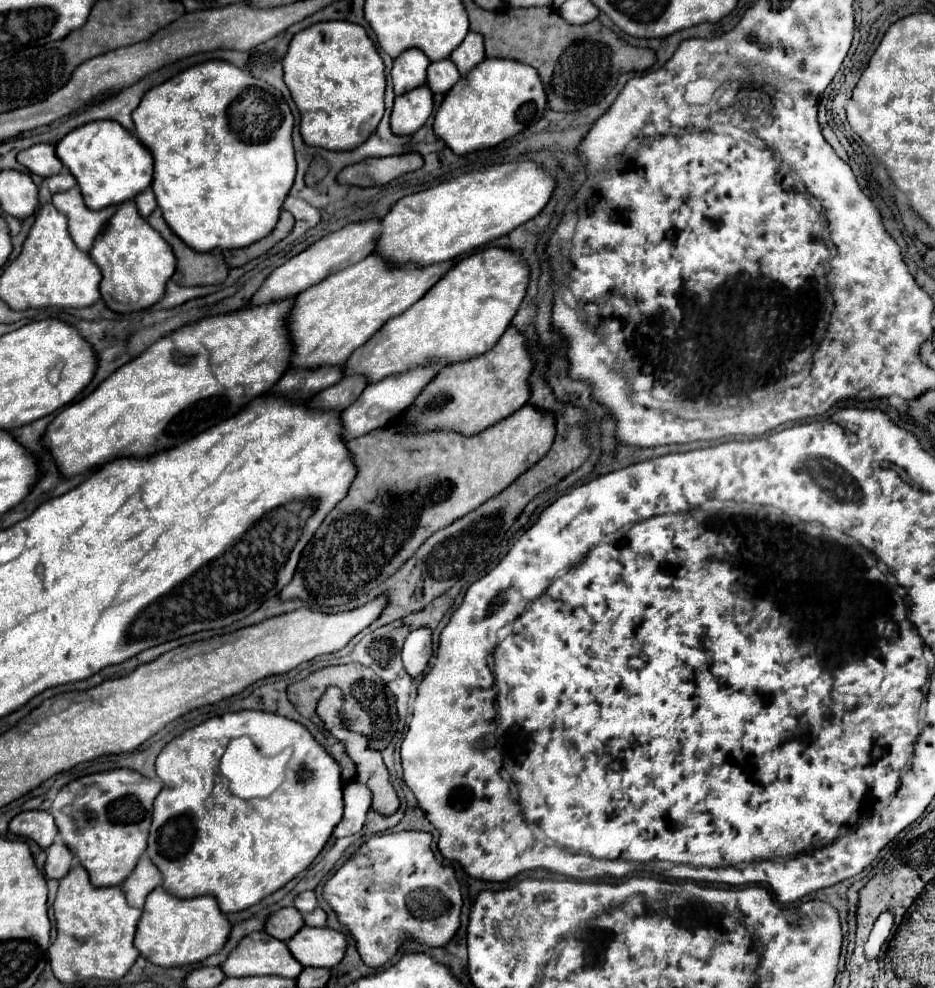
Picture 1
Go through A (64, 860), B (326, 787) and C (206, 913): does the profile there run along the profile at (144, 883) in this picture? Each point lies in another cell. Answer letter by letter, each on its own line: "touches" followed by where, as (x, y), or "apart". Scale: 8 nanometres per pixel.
A: apart
B: touches (156, 867)
C: touches (148, 894)

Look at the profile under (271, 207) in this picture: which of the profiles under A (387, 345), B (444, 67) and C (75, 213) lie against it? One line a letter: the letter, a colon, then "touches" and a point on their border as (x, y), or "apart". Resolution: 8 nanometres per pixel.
A: apart
B: apart
C: apart

